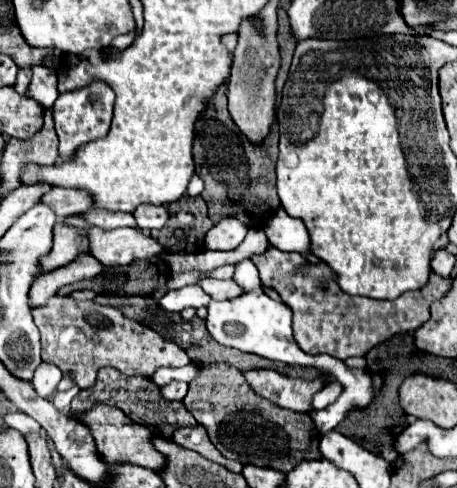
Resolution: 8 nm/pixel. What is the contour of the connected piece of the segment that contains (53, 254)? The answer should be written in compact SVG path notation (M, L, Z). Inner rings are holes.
M56 222L52 232L54 232L52 250L50 250L48 256L42 256L38 260L36 276L44 274L44 272L52 272L56 268L62 268L62 266L74 262L78 258L78 254L88 254L90 252L88 230L68 226L66 222Z

